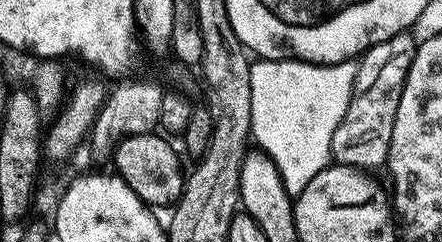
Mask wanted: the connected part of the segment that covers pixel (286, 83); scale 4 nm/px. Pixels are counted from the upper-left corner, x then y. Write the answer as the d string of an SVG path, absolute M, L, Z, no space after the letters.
M257 60L251 65L251 138L279 168L279 176L291 196L299 195L313 177L331 162L331 140L335 128L345 115L353 95L353 81L357 75L357 62L336 62L320 66L317 62L296 60Z

